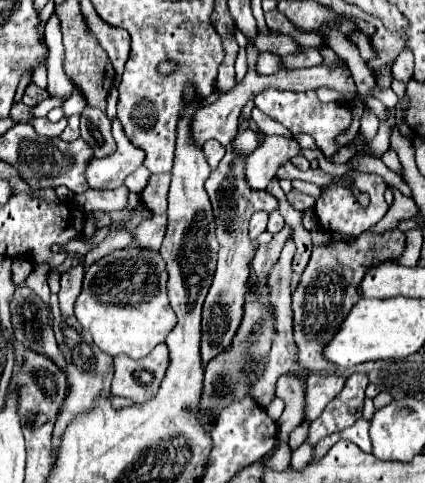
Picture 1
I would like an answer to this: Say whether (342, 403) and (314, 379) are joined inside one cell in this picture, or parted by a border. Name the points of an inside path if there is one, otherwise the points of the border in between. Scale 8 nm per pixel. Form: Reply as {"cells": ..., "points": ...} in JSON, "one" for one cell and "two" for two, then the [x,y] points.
{"cells":"two","points":[[310,421],[319,418],[322,411],[331,403],[331,400],[343,390],[347,381],[347,374]]}

